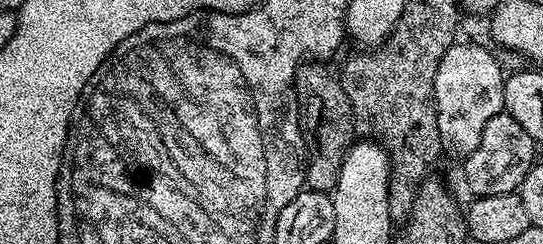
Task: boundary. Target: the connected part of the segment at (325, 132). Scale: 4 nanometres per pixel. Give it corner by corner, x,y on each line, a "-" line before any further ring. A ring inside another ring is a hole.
303,62
299,64
294,75
294,93
298,99
298,121
302,127
302,141
306,143
306,182
305,187
312,192
333,193
336,182
340,178
340,166
344,166
344,158
351,144
355,143
354,111
348,102
348,94
344,90
341,79
325,68
322,62

